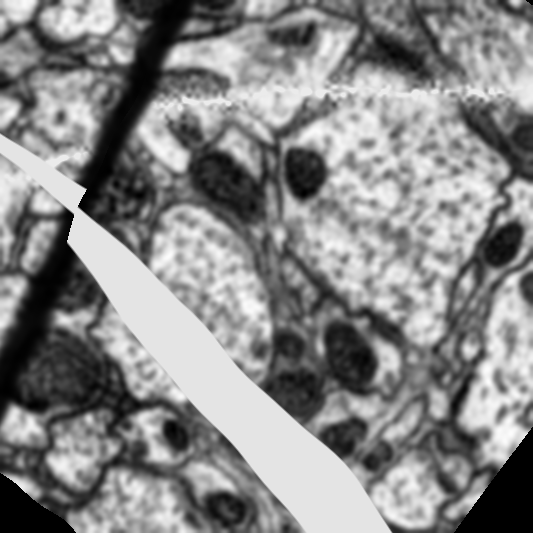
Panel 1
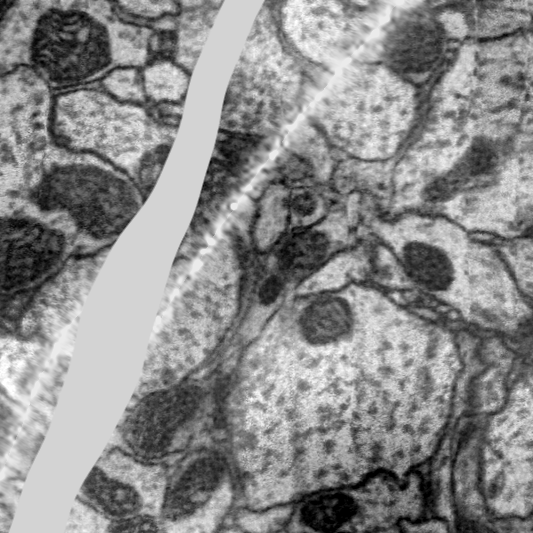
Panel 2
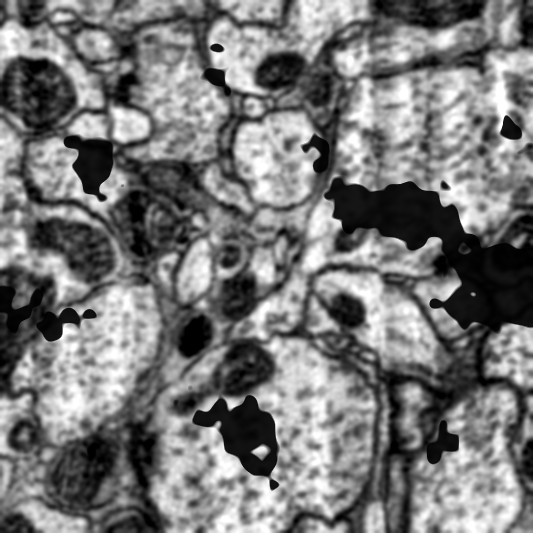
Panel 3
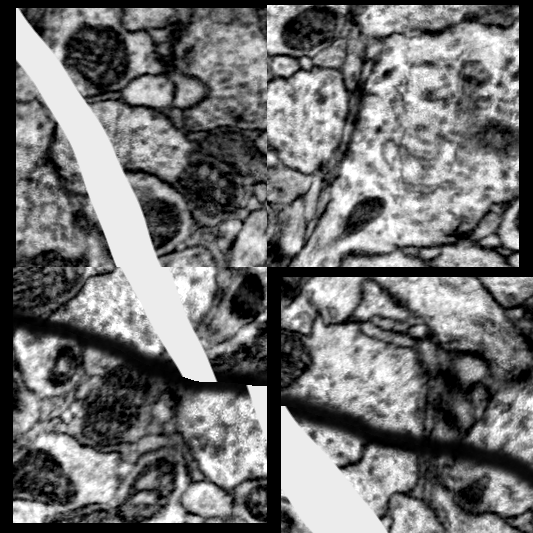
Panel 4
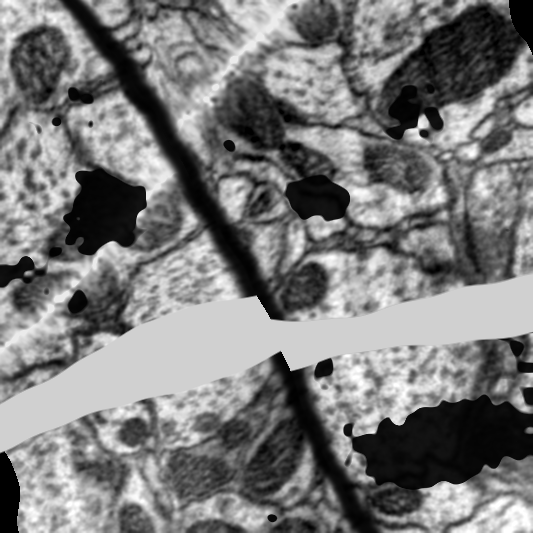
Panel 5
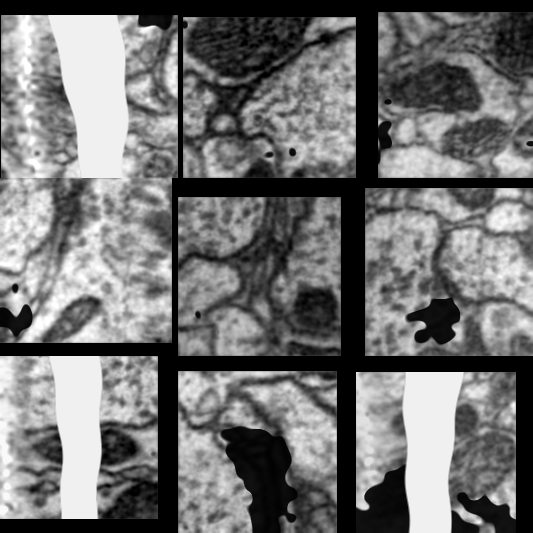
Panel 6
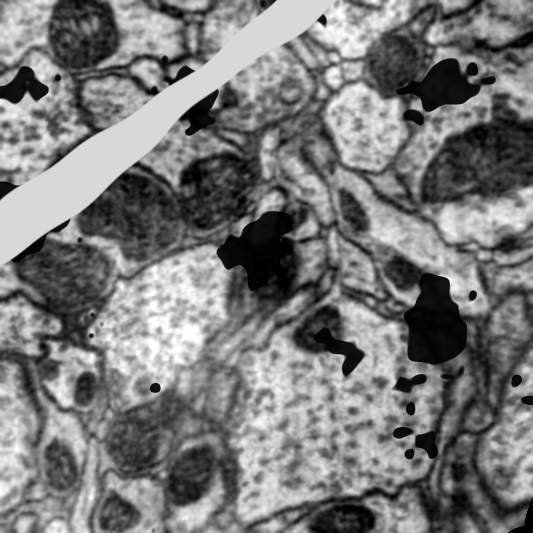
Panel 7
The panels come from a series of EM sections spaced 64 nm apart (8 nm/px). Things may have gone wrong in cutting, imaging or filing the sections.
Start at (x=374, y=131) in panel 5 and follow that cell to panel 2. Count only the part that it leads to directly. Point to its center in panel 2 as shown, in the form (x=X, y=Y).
(x=375, y=177)

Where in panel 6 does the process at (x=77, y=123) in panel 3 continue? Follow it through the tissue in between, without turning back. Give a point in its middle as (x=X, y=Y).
(x=507, y=217)

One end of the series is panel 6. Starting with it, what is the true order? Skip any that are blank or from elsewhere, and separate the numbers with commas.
6, 4, 3, 2, 7, 1, 5

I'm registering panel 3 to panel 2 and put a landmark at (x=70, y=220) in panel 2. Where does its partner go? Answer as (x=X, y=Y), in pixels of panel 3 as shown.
(x=55, y=271)

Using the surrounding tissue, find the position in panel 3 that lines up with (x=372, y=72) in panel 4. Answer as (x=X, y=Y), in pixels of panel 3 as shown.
(x=341, y=113)

